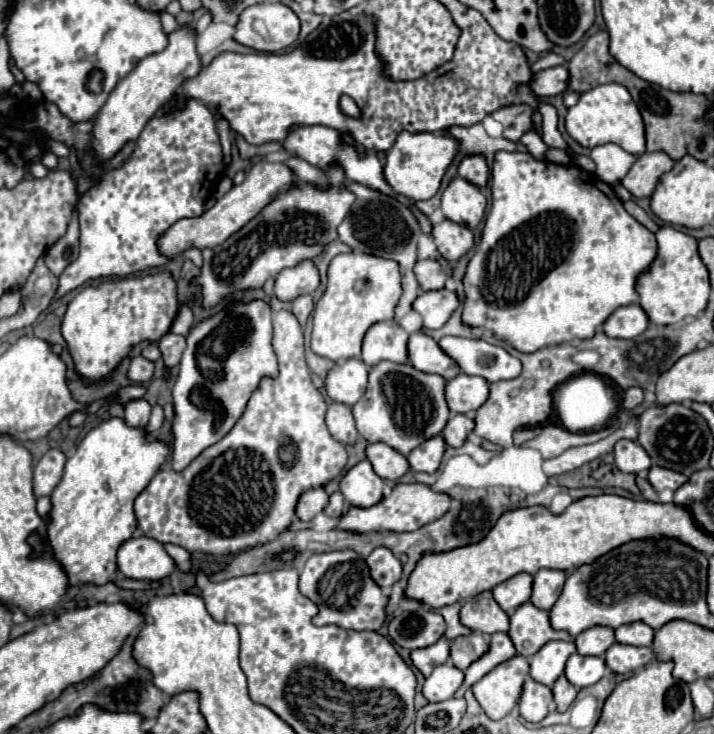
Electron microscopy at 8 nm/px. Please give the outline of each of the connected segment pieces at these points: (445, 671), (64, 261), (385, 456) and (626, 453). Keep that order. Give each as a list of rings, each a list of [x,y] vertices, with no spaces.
[[[447,661],[445,665],[439,665],[437,669],[433,669],[433,673],[427,677],[427,681],[423,685],[423,695],[431,703],[451,699],[455,695],[455,691],[461,687],[463,679],[465,679],[463,671],[457,669],[451,661]]]
[[[73,211],[73,219],[69,223],[67,233],[45,253],[45,265],[53,275],[61,275],[67,265],[71,265],[79,255],[79,225],[77,213]]]
[[[371,443],[367,447],[367,459],[381,479],[397,481],[409,471],[409,461],[385,443]]]
[[[621,439],[615,445],[615,465],[623,471],[623,473],[641,473],[641,471],[649,471],[651,469],[651,459],[645,453],[645,449],[641,449],[641,445],[637,445],[637,441],[627,441]]]

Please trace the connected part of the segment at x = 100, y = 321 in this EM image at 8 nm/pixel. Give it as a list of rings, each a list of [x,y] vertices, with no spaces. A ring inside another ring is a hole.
[[[169,271],[143,277],[109,279],[83,287],[67,305],[63,317],[63,337],[77,371],[89,379],[107,379],[109,373],[141,341],[159,341],[171,327],[179,311],[177,283]]]

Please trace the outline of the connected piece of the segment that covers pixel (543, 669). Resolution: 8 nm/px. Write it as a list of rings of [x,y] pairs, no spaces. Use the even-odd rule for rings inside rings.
[[[549,641],[531,657],[531,677],[551,687],[563,675],[569,655],[575,653],[573,641]]]

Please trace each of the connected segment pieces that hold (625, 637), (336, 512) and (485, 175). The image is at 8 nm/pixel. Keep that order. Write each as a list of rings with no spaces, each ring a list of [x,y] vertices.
[[[637,621],[637,623],[629,623],[629,625],[621,625],[617,631],[615,631],[615,639],[617,643],[625,643],[625,645],[645,645],[645,647],[651,647],[653,645],[653,637],[655,637],[655,631]]]
[[[333,493],[329,499],[329,505],[325,507],[327,517],[341,517],[345,513],[345,499],[341,493]]]
[[[483,155],[465,157],[459,163],[459,175],[477,187],[485,187],[487,179],[489,179],[489,169],[485,163],[485,157]]]

